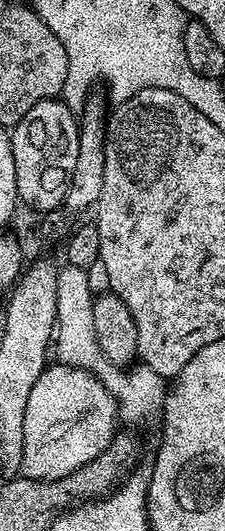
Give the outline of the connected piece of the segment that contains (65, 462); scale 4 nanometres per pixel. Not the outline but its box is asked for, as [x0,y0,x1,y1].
[22,363,117,481]

